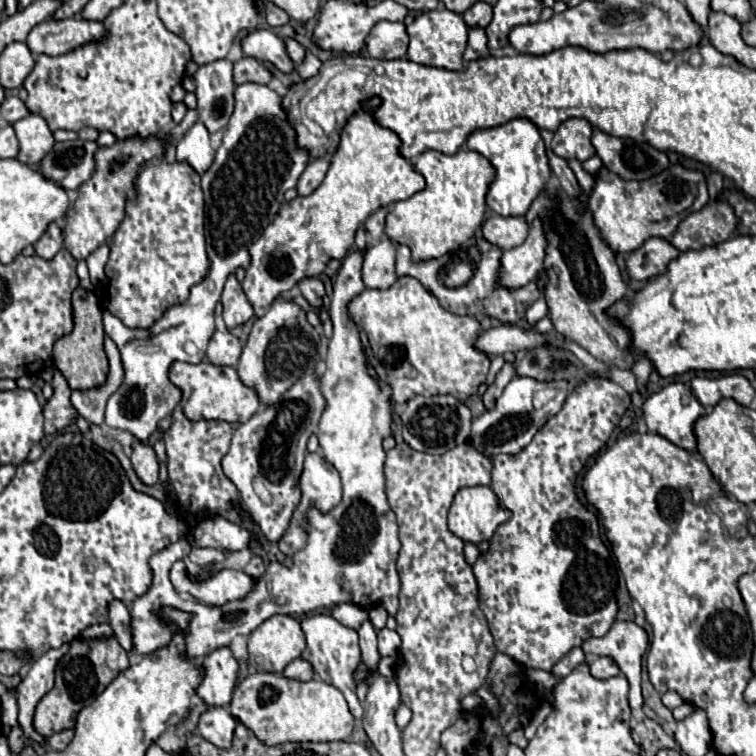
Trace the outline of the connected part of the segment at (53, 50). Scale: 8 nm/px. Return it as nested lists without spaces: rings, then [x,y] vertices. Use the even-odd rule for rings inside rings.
[[[80,16],[66,20],[44,20],[42,24],[34,26],[34,30],[28,34],[26,44],[34,54],[60,56],[84,44],[98,42],[106,38],[106,34],[108,32],[102,22],[84,20]]]

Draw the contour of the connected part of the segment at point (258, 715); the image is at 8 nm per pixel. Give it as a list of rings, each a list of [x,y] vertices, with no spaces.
[[[254,672],[244,678],[236,686],[228,710],[264,744],[348,740],[354,728],[354,716],[350,714],[348,704],[338,688],[322,680],[286,680],[284,676],[272,672]]]

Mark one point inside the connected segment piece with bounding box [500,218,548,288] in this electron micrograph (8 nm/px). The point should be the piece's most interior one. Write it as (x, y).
(521, 264)

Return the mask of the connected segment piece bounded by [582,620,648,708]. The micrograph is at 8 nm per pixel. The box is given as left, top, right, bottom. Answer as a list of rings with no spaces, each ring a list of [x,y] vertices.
[[[616,620],[612,628],[602,638],[588,638],[582,642],[586,654],[610,656],[620,666],[620,672],[630,682],[630,708],[640,708],[644,704],[640,692],[640,672],[642,656],[648,648],[648,634],[634,622]]]

